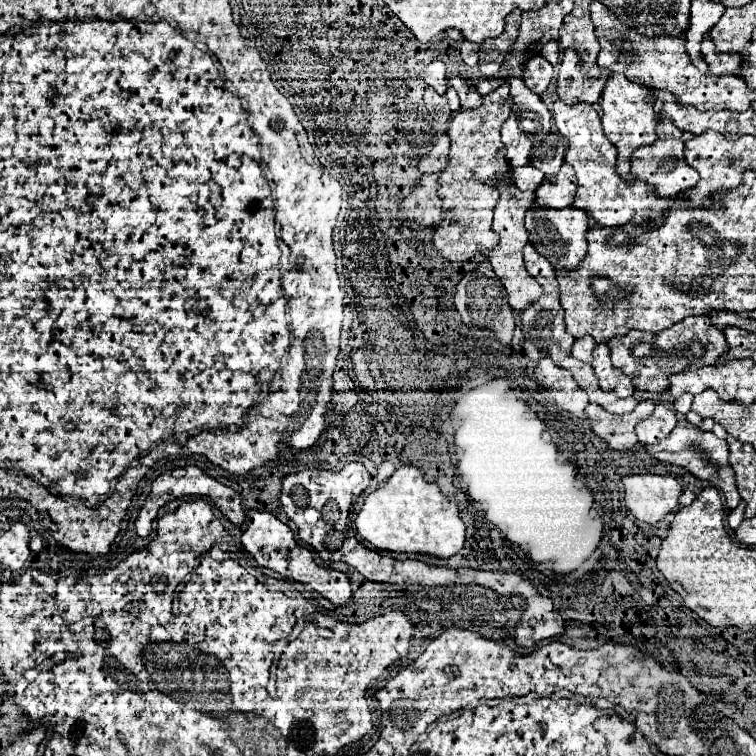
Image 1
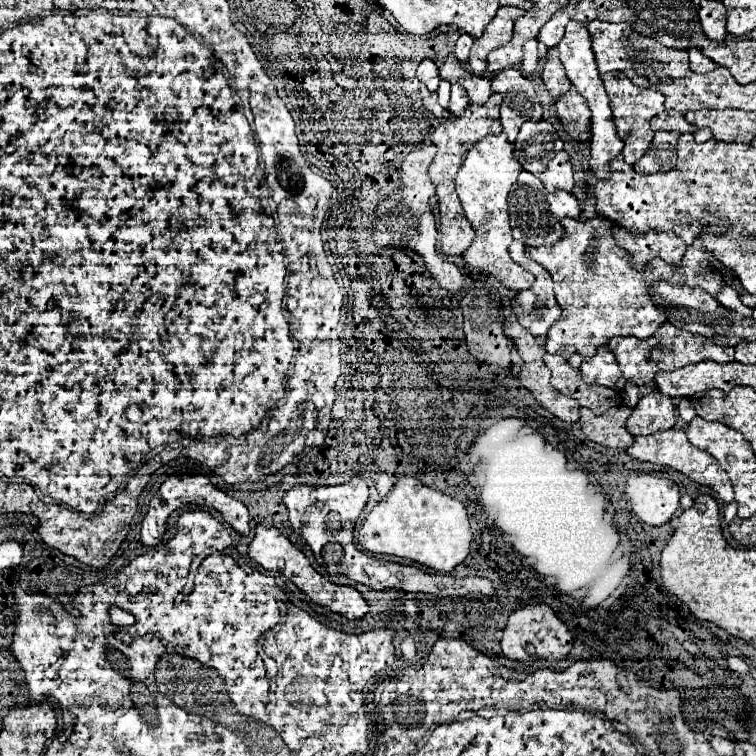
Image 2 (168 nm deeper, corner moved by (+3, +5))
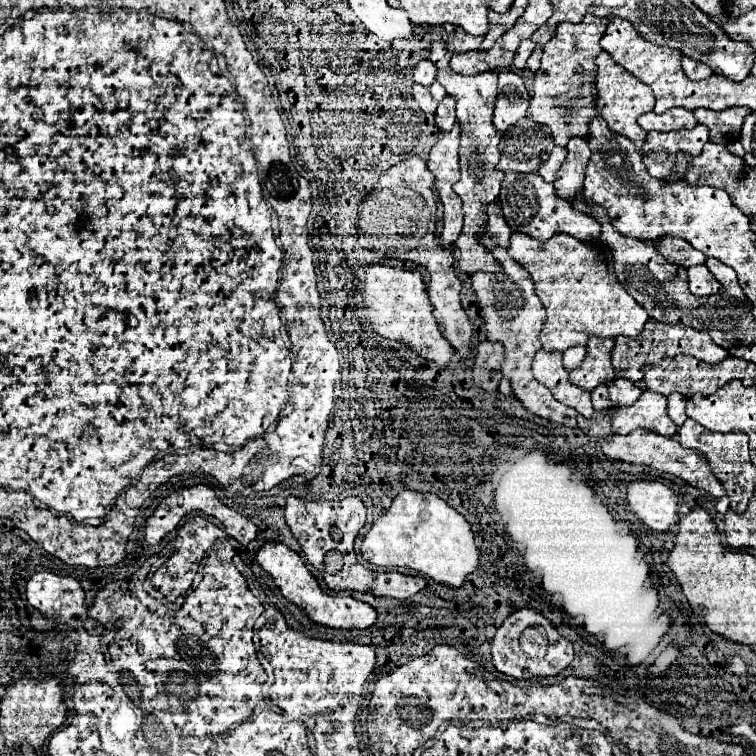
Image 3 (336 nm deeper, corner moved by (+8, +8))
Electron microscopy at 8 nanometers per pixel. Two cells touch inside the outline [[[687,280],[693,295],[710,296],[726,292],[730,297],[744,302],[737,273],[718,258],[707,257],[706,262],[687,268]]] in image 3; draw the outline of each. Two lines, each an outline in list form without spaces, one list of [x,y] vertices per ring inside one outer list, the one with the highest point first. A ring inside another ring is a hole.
[[[707,257],[705,264],[712,275],[723,285],[727,295],[744,302],[746,295],[743,293],[739,282],[737,282],[737,273],[734,272],[734,269],[713,257]]]
[[[705,263],[687,268],[687,280],[693,295],[710,296],[725,292],[723,285],[712,275]]]

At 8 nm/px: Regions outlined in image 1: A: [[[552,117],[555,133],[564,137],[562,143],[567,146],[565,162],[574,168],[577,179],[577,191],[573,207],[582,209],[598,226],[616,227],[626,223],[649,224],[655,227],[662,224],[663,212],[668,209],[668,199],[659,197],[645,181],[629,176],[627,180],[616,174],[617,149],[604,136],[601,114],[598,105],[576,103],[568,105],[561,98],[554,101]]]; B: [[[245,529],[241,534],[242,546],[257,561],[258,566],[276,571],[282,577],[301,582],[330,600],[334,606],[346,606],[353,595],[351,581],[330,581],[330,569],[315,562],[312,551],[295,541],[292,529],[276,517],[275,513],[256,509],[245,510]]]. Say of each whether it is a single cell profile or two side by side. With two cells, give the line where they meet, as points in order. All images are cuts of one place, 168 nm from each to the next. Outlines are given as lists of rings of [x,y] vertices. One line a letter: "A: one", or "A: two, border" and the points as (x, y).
A: one
B: one

